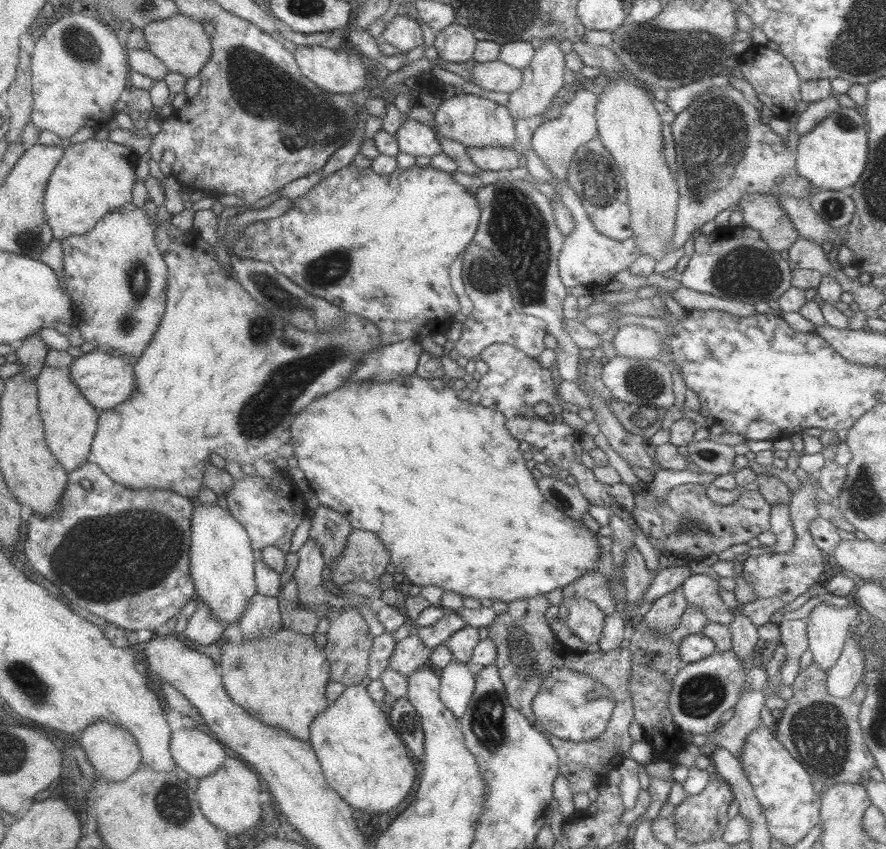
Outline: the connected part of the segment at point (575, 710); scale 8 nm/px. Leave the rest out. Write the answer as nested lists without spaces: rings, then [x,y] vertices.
[[[551,668],[550,675],[543,677],[542,685],[531,701],[531,710],[542,731],[570,742],[598,738],[606,730],[614,708],[614,697],[606,685],[567,668]]]

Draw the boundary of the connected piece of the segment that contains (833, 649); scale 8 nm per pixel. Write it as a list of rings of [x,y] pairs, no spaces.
[[[823,593],[823,596],[824,601],[812,608],[805,622],[808,649],[812,652],[813,661],[818,668],[828,672],[838,661],[850,625],[857,622],[862,608],[855,604],[837,608],[829,602],[828,595]]]

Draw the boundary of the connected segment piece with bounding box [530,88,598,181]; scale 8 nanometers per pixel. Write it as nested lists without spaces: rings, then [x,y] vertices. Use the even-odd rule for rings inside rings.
[[[579,88],[574,98],[562,106],[560,116],[558,118],[549,117],[548,120],[544,120],[532,135],[532,141],[530,141],[532,150],[546,163],[550,173],[558,181],[567,181],[568,165],[574,160],[574,153],[578,151],[578,147],[582,147],[590,139],[598,137],[597,120],[594,116],[596,103],[598,103],[598,95]]]

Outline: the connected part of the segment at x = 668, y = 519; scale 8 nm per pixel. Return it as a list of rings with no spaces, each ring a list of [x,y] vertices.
[[[682,484],[672,488],[664,497],[659,500],[653,496],[651,488],[644,494],[634,494],[634,509],[631,515],[636,522],[638,528],[647,535],[653,548],[657,551],[658,556],[675,557],[686,561],[687,566],[701,568],[701,560],[712,554],[719,555],[723,550],[734,546],[734,544],[747,543],[752,538],[756,538],[758,534],[770,530],[770,514],[771,505],[756,491],[748,491],[743,488],[739,498],[730,505],[721,506],[715,504],[706,497],[705,487],[696,484]]]

